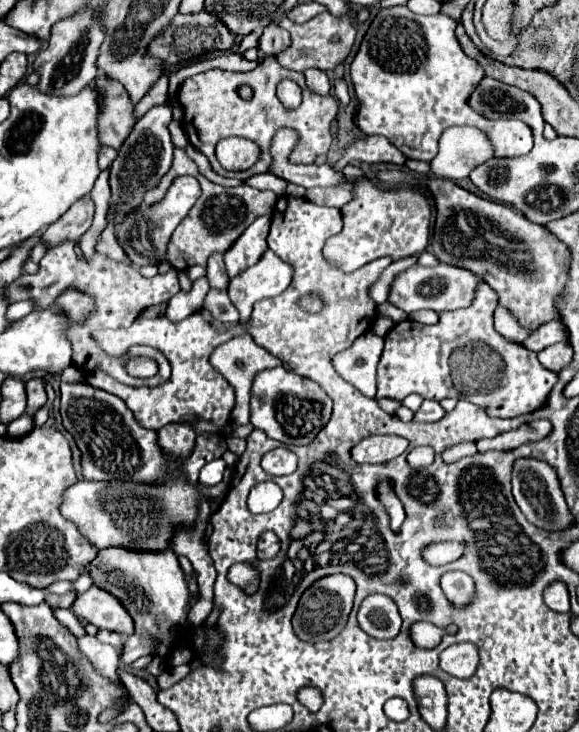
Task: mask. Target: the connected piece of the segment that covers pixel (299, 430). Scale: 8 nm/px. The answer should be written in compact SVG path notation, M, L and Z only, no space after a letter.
M282 366L258 372L252 380L250 394L250 424L286 446L302 446L314 442L316 434L328 424L332 414L332 400L316 382L292 374Z

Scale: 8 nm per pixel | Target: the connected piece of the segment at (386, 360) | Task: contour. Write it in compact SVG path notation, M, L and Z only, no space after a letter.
M480 280L472 306L462 310L442 312L438 324L424 326L414 320L398 322L394 330L390 330L390 334L384 338L386 340L384 352L378 362L376 400L392 398L402 402L408 394L420 394L422 398L436 400L436 402L444 398L456 398L456 400L464 398L466 402L484 408L488 416L496 416L496 418L514 418L538 410L546 402L552 386L558 382L558 374L546 370L538 362L536 352L528 350L524 344L504 338L494 330L494 306L496 306L496 292L490 290L486 282Z

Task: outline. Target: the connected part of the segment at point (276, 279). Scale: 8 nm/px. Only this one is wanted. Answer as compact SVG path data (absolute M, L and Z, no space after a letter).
M272 250L260 262L238 274L238 312L240 322L248 322L252 304L260 298L270 298L286 290L292 282L292 266L280 260Z

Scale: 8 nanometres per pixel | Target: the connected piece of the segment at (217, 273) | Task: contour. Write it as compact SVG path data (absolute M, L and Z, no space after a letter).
M212 254L208 258L208 282L214 290L220 290L220 292L226 292L228 290L228 274L226 274L226 266L224 266L224 260L222 260L222 254Z

